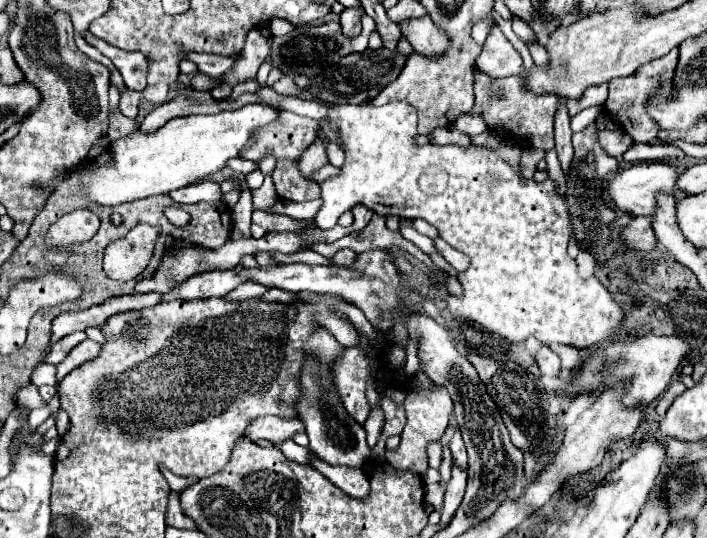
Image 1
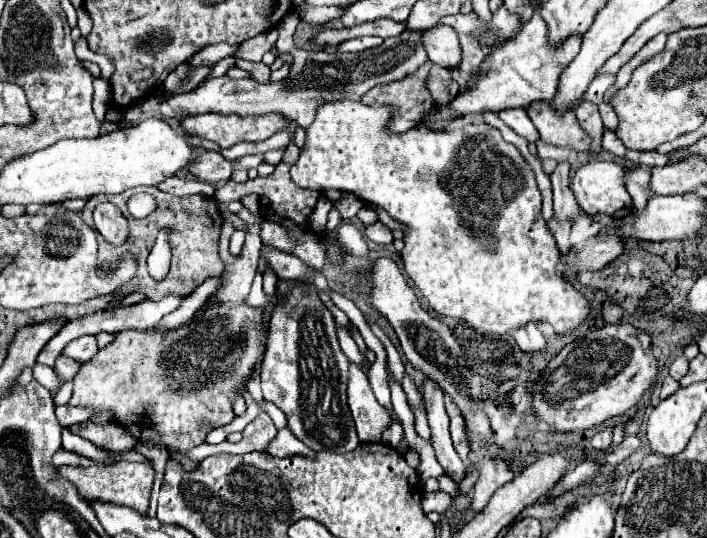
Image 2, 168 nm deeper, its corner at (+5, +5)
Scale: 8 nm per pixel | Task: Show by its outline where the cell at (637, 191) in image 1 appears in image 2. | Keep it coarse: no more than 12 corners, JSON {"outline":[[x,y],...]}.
{"outline":[[587,161],[569,181],[579,207],[625,215],[631,197],[627,169],[613,161]]}

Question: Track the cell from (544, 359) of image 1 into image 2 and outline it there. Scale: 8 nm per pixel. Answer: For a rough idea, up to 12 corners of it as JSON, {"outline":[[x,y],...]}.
{"outline":[[535,323],[513,331],[525,353],[545,349],[545,337]]}

